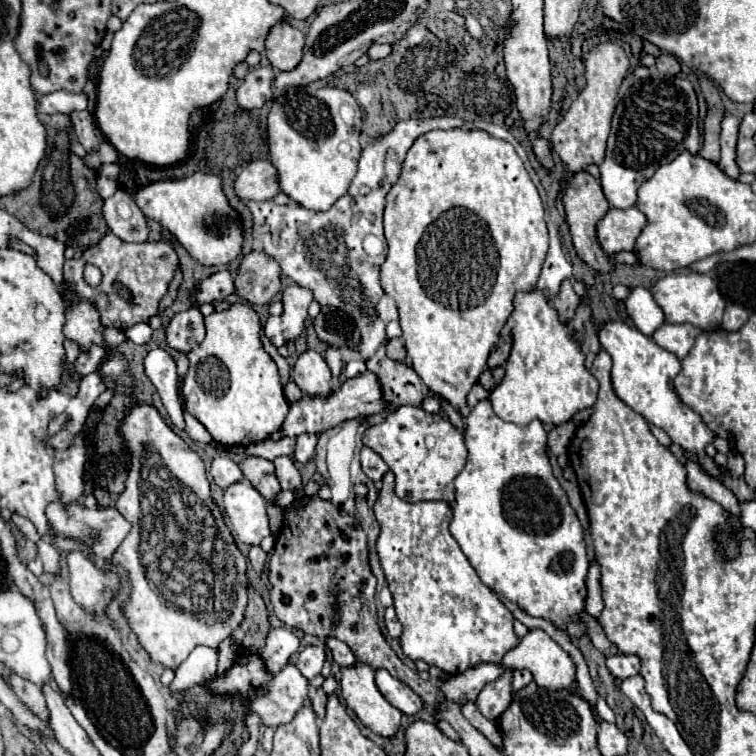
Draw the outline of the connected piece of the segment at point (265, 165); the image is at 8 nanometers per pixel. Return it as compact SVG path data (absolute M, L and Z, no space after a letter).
M254 160L242 168L234 182L240 200L272 200L278 192L278 174L268 160Z

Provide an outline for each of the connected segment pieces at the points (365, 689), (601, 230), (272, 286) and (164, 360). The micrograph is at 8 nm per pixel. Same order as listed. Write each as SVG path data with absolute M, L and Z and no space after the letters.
M366 662L342 668L342 696L356 712L360 722L380 736L394 736L402 718L402 712L394 708L378 692L374 684L374 668Z
M610 208L608 214L598 222L598 242L608 256L622 250L634 250L638 234L646 228L646 216L636 208L616 210Z
M262 250L242 258L236 272L236 294L250 304L268 304L280 292L280 266Z
M162 348L150 350L144 358L144 372L150 378L150 382L156 386L174 426L184 430L184 426L186 426L184 416L182 416L184 410L182 410L182 404L178 402L178 394L176 394L176 384L178 384L176 364L170 358L170 354L166 354L166 350L162 350Z

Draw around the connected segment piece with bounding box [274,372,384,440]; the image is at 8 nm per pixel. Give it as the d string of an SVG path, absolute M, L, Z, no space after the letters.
M364 372L356 378L348 378L338 390L326 394L326 396L304 396L298 402L290 404L290 410L280 426L280 430L276 430L276 440L288 436L288 438L296 438L300 434L322 434L334 426L338 426L344 420L350 418L364 418L370 414L376 414L384 410L384 402L382 402L382 394L380 394L380 384L376 380L376 376L372 372Z

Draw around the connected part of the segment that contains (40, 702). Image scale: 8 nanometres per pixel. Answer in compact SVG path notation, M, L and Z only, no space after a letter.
M16 674L8 678L8 684L14 688L16 696L28 704L28 708L32 708L42 720L48 720L48 710L46 710L46 704L44 704L44 698L42 698L38 686L34 686L32 682L28 682Z

